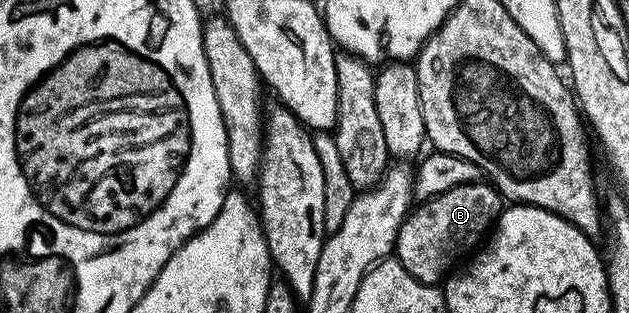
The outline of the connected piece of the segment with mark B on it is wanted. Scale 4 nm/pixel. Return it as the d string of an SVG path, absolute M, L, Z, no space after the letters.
M477 181L458 185L438 197L421 202L419 206L400 227L394 258L410 277L436 285L457 266L455 263L480 238L483 240L489 234L502 210L502 196L491 182Z

